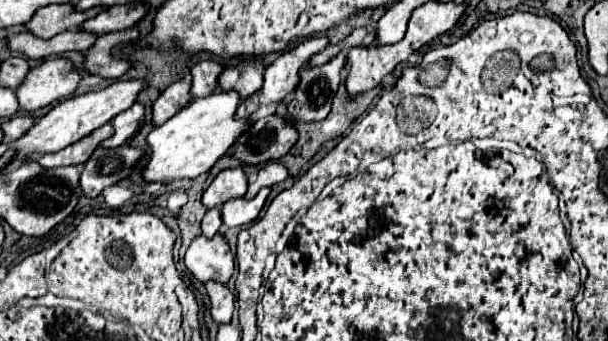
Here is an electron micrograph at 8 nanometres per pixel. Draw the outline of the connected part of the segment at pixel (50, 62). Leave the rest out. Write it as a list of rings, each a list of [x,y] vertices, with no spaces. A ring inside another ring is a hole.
[[[46,59],[42,65],[28,71],[26,79],[16,89],[16,95],[22,109],[36,111],[72,95],[78,81],[80,77],[66,59]]]

